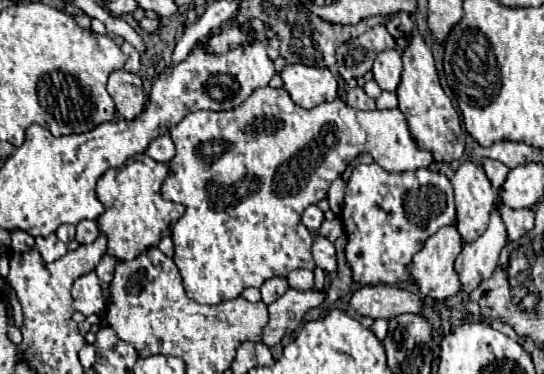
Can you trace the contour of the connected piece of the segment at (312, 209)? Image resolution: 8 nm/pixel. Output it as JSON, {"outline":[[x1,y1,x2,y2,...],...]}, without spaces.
{"outline":[[310,205,310,207,304,209,304,213,302,213,302,223,308,227,308,231,316,233,316,229,322,225,322,221,324,221,324,213,322,213,316,205]]}

